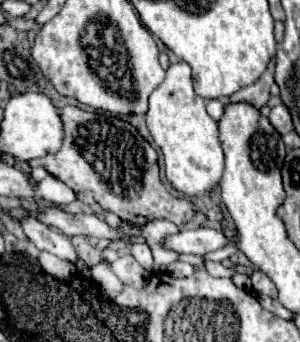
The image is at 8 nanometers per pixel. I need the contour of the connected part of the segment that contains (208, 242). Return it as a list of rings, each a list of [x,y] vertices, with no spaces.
[[[212,227],[180,231],[166,239],[168,249],[174,249],[178,253],[194,253],[194,255],[204,255],[222,249],[228,243],[230,239],[220,229],[212,229]]]

